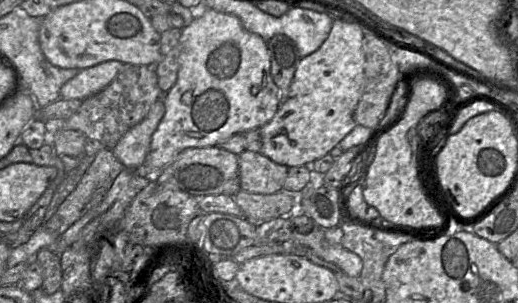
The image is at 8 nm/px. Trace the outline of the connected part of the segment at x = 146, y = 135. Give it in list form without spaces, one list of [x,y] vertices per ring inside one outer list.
[[[157,99],[146,117],[129,129],[114,146],[113,153],[127,169],[142,166],[149,152],[153,133],[165,113],[163,99]]]

